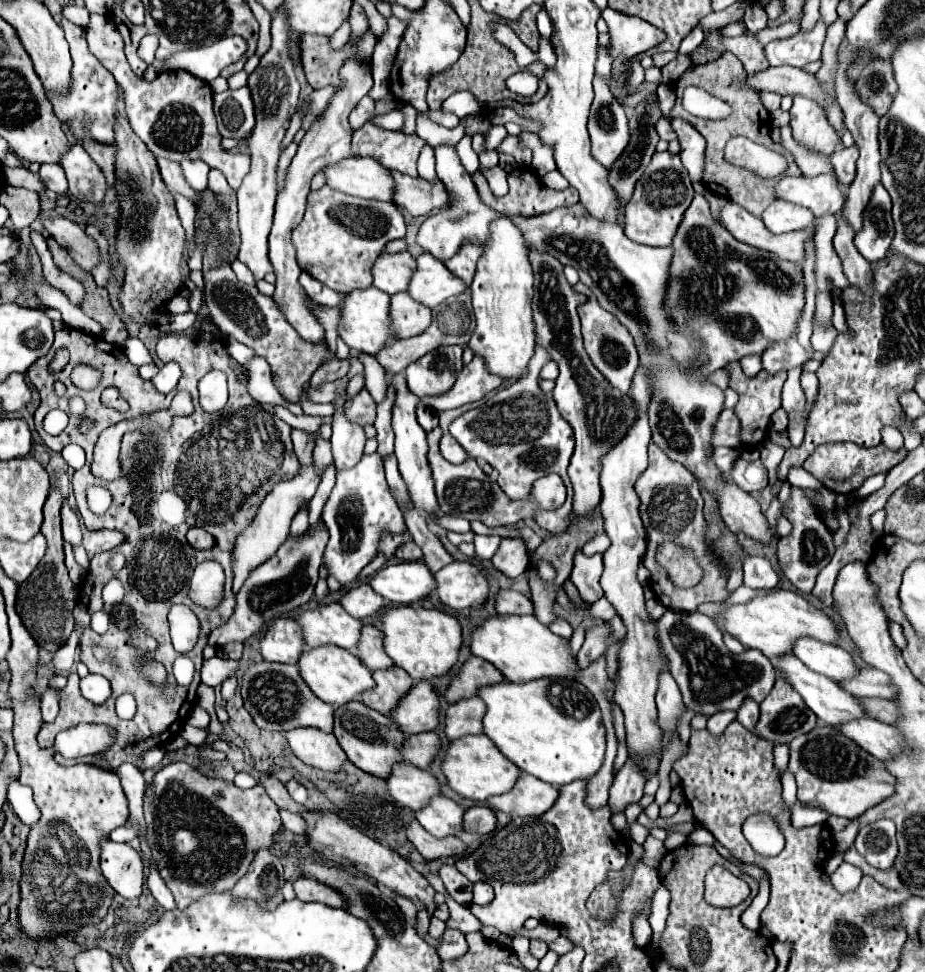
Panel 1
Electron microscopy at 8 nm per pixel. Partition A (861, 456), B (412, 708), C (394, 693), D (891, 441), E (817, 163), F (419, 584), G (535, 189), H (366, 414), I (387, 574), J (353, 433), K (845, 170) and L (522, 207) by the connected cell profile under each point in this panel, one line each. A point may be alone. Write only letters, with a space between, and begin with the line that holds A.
A
B
C
D
E
F I
G L
H
J
K

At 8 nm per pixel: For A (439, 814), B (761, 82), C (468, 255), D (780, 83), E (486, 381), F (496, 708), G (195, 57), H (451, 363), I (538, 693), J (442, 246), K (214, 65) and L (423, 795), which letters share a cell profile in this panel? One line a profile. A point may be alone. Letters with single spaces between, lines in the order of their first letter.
A
B D
C
E
F I
G K
H
J
L

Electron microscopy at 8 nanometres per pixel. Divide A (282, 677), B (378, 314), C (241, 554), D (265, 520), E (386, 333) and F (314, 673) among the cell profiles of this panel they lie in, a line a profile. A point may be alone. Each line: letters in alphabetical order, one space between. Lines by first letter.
A
B E
C D
F

